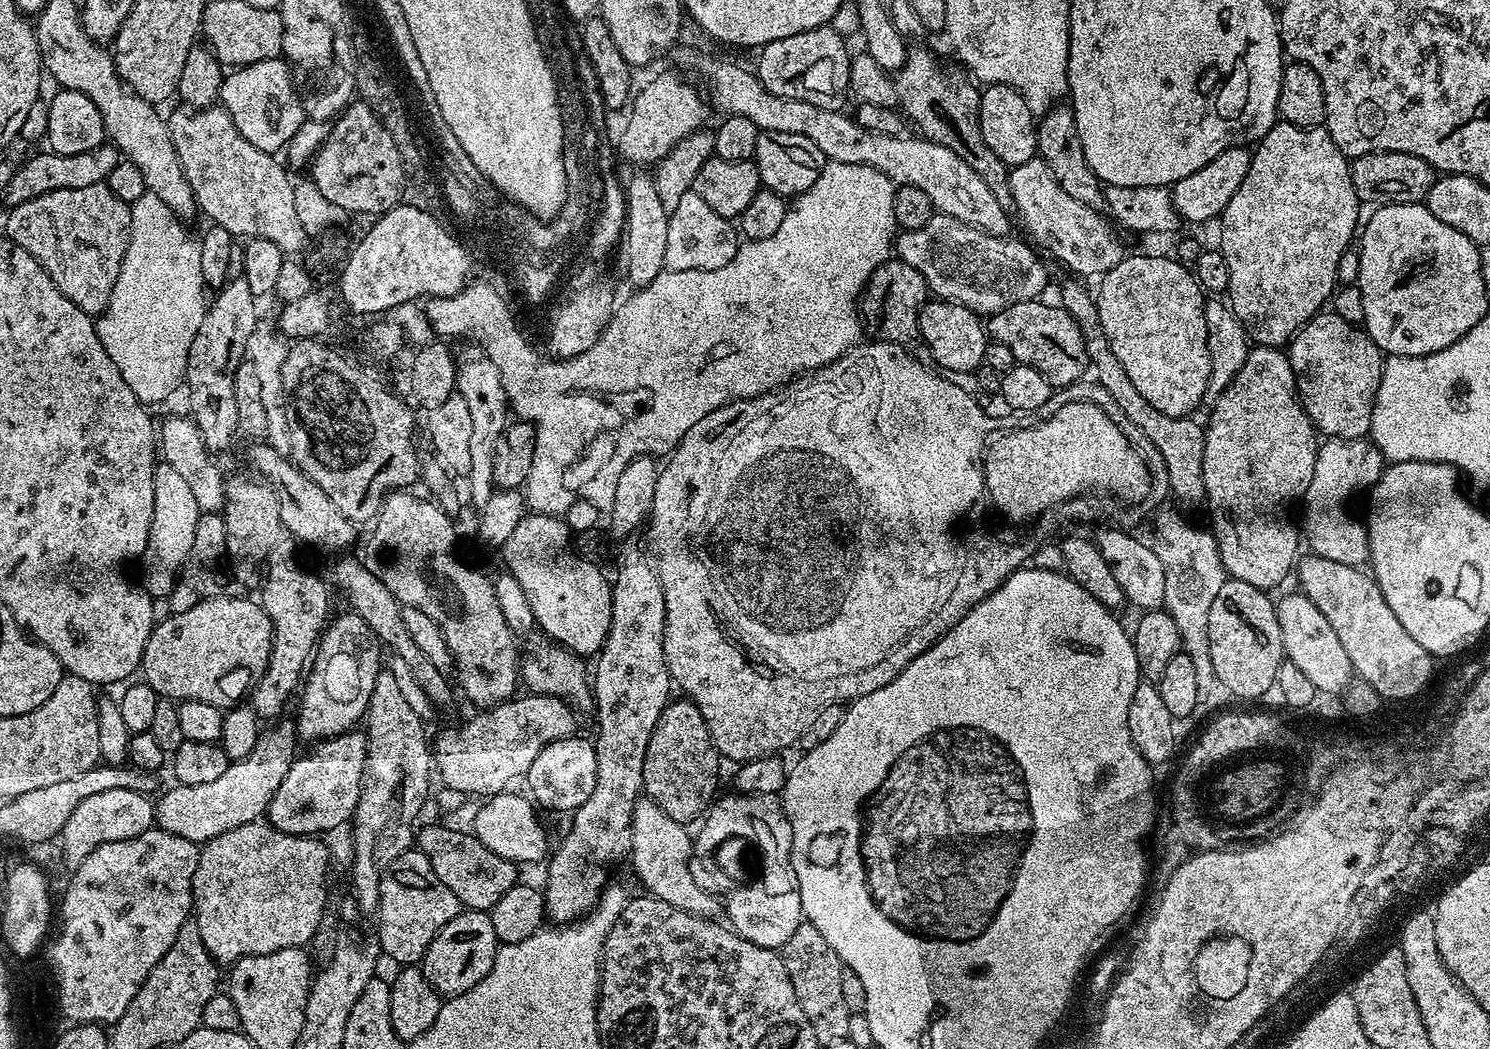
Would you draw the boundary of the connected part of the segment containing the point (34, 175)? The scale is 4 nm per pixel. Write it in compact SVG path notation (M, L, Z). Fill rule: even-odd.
M101 146L94 152L86 154L58 154L51 150L43 150L37 156L32 156L25 162L24 168L17 167L12 173L12 178L2 194L2 200L8 203L9 209L42 195L50 195L56 190L82 190L86 186L107 181L112 168L118 162L117 149L111 146Z

